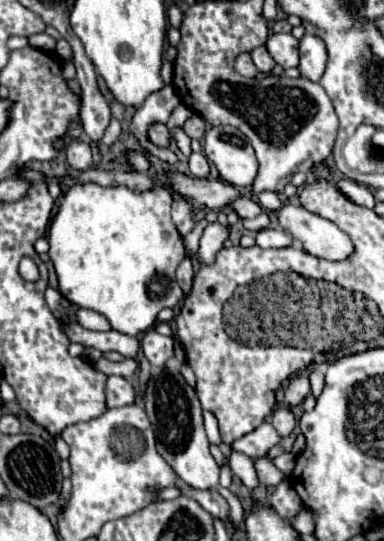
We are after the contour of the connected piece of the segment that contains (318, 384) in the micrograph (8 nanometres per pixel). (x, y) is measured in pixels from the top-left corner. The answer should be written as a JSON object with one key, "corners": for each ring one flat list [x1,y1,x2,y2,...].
{"corners":[[314,368,310,372,310,384,312,384,312,394,318,396,324,388,324,368]]}

